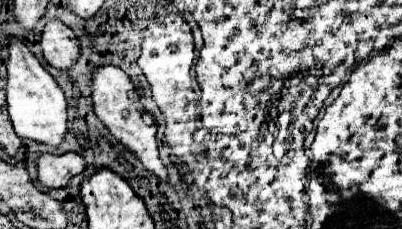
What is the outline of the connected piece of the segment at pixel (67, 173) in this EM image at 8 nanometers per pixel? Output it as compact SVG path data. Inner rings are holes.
M78 153L64 155L40 155L38 157L38 177L46 187L68 187L70 179L86 169L86 161Z

